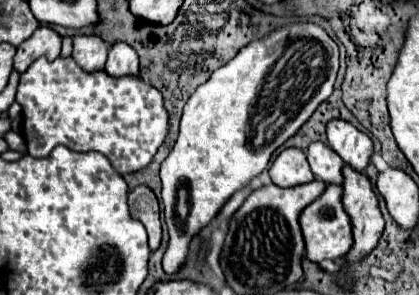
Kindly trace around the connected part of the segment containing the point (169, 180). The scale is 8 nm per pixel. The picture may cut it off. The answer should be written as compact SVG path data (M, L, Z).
M298 20L274 28L266 38L250 42L250 46L244 46L226 66L214 70L208 82L198 86L184 106L176 144L160 168L164 214L170 232L170 244L162 264L168 274L174 274L182 266L190 238L218 214L236 190L246 186L268 166L276 148L294 136L312 112L332 94L338 66L340 50L328 32L316 22Z

